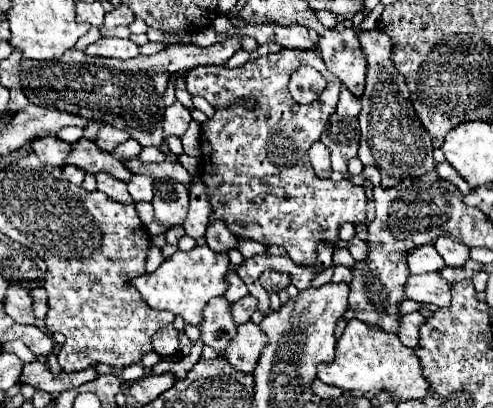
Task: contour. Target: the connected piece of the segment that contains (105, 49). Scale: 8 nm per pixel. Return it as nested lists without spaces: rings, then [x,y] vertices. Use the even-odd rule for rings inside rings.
[[[102,37],[96,43],[88,45],[84,53],[92,57],[114,57],[114,59],[130,59],[140,55],[138,45],[134,45],[130,39],[116,39],[116,37]]]

